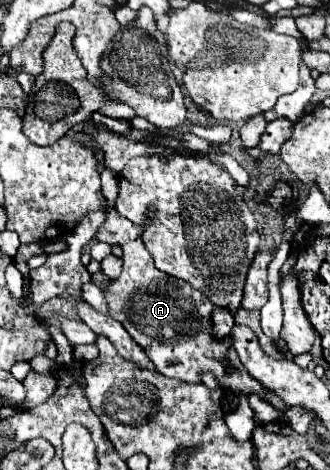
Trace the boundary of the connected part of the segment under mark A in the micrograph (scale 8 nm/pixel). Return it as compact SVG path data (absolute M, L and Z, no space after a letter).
M110 210L110 216L96 234L96 238L106 244L120 244L124 250L122 258L128 270L122 270L122 274L116 280L112 280L112 284L104 290L104 296L108 300L110 316L116 318L128 330L128 334L142 346L142 350L154 362L158 372L162 372L168 378L180 378L192 384L200 384L202 374L210 372L224 390L232 390L236 394L240 392L244 396L258 394L262 400L266 400L280 412L286 412L290 408L278 396L274 396L274 392L270 392L266 386L254 380L246 372L246 368L242 368L242 362L236 350L232 348L230 336L212 336L214 304L210 304L210 298L206 298L200 290L192 288L186 280L168 276L154 266L150 252L144 248L140 226L126 220L124 216L118 216L116 210Z

